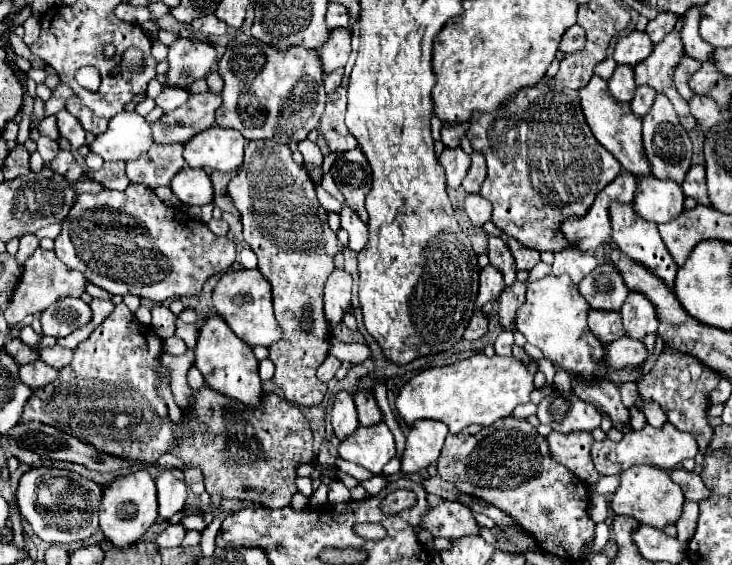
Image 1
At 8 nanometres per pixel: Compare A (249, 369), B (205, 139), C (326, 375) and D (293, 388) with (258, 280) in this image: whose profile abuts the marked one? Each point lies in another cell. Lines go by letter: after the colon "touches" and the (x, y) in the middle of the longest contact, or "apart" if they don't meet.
A: touches (232, 329)
B: apart
C: apart
D: touches (273, 306)

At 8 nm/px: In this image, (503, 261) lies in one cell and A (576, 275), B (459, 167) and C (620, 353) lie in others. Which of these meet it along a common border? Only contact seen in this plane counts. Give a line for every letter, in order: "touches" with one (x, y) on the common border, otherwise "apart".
A: apart
B: apart
C: apart

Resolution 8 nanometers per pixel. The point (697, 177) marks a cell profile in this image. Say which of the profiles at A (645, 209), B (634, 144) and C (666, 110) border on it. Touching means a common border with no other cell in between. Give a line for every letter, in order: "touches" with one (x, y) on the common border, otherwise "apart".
A: touches (682, 190)
B: apart
C: touches (686, 174)

